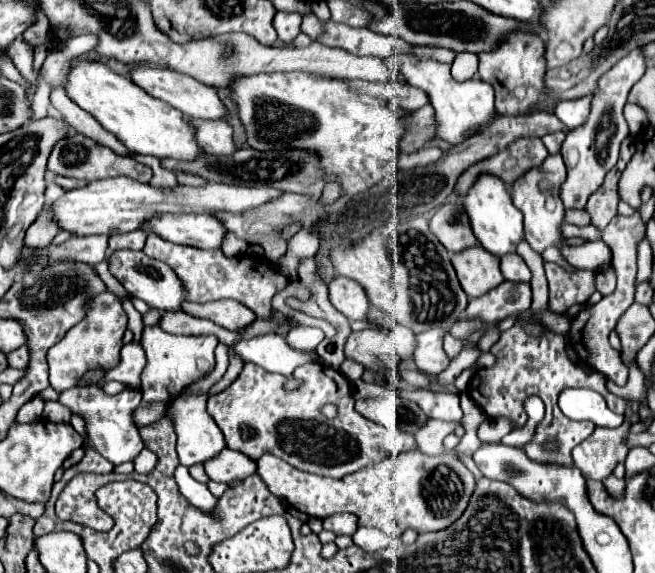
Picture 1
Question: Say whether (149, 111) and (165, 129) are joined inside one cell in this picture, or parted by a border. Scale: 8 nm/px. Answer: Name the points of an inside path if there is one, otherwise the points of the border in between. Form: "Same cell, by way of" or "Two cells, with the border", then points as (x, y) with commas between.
Same cell, by way of (154, 123)

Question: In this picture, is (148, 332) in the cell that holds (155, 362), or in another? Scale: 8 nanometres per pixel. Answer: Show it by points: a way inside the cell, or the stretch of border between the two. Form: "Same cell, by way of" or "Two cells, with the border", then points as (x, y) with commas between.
Same cell, by way of (156, 347)

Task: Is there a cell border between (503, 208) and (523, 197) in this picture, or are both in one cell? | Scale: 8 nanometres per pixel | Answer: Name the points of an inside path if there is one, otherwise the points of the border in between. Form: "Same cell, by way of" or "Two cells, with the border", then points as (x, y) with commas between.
Two cells, with the border (511, 190), (514, 206), (517, 206), (520, 209), (520, 212), (522, 212), (523, 214), (525, 241)

